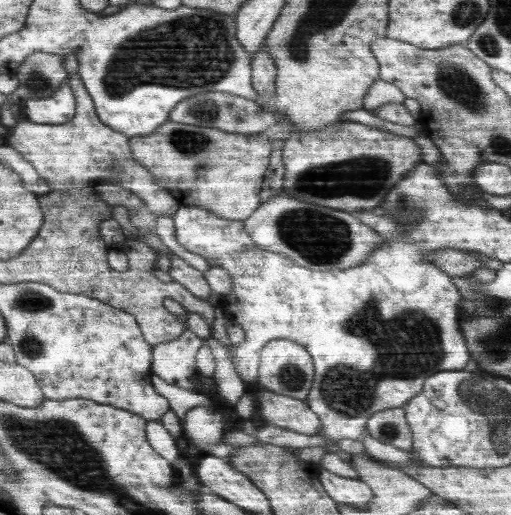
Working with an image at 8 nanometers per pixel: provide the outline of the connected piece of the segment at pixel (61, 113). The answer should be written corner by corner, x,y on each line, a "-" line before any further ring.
69,78
65,79
49,97
25,102
24,113
33,123
61,126
75,115
76,99

